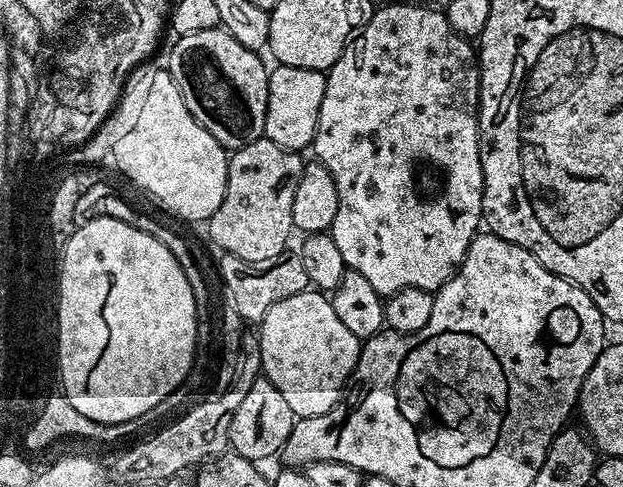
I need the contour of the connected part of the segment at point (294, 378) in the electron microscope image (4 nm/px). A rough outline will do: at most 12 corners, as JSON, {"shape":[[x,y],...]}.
{"shape":[[326,292],[258,322],[262,376],[296,418],[341,400],[361,341]]}

